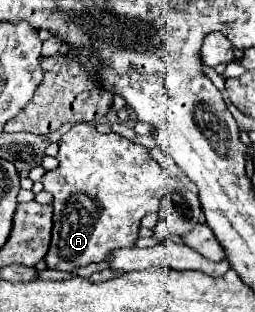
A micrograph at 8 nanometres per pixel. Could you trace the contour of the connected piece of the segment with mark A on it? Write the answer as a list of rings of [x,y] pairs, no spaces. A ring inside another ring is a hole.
[[[75,124],[69,132],[65,132],[59,140],[59,166],[55,170],[45,172],[43,186],[53,194],[53,238],[49,252],[45,256],[47,268],[53,270],[75,270],[79,266],[101,262],[115,248],[133,246],[139,230],[139,222],[145,214],[157,212],[161,196],[169,192],[167,172],[151,158],[149,150],[141,144],[135,144],[121,134],[107,132],[101,134],[91,124]]]

